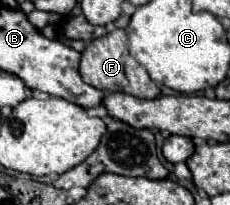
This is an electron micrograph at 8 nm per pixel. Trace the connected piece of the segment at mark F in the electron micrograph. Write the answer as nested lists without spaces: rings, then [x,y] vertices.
[[[115,29],[113,33],[107,33],[99,39],[93,39],[85,51],[81,53],[81,65],[79,65],[79,73],[83,77],[85,83],[93,85],[95,89],[113,93],[129,93],[133,97],[141,97],[141,99],[155,99],[159,97],[159,85],[155,81],[151,81],[151,77],[147,75],[145,67],[139,65],[131,55],[129,55],[129,39],[127,33],[123,29]]]

